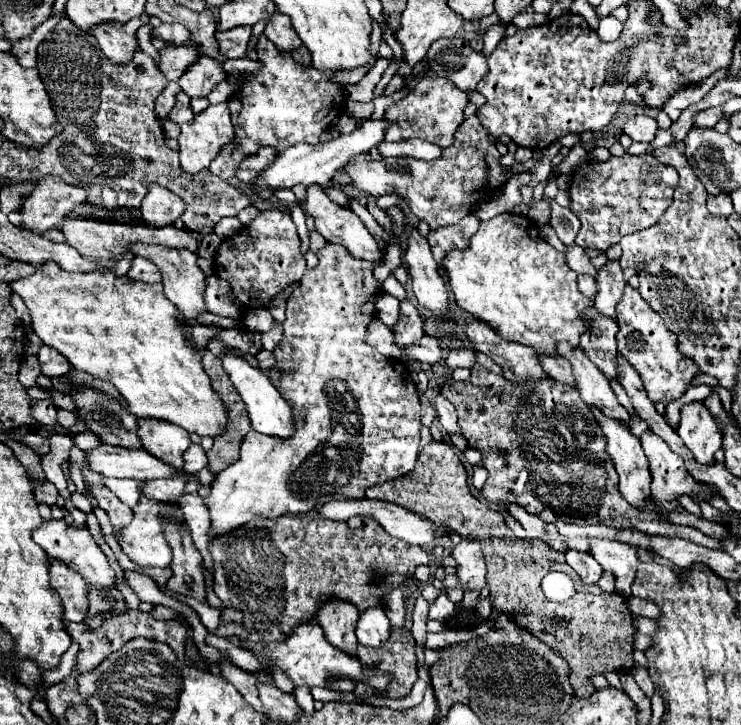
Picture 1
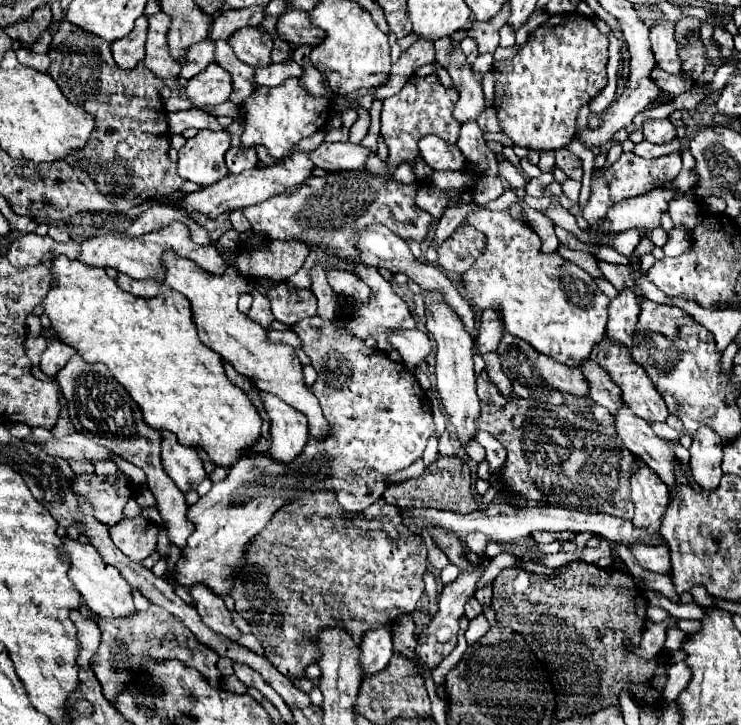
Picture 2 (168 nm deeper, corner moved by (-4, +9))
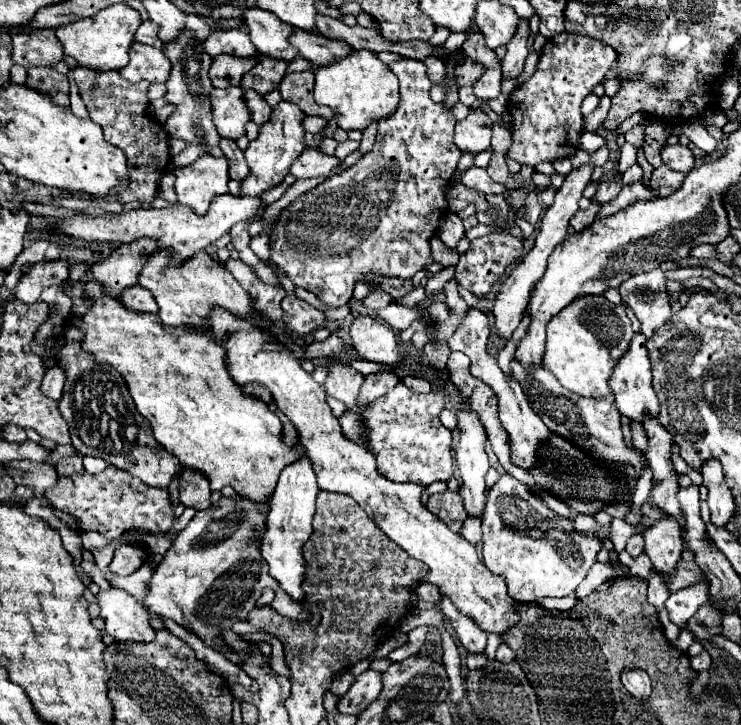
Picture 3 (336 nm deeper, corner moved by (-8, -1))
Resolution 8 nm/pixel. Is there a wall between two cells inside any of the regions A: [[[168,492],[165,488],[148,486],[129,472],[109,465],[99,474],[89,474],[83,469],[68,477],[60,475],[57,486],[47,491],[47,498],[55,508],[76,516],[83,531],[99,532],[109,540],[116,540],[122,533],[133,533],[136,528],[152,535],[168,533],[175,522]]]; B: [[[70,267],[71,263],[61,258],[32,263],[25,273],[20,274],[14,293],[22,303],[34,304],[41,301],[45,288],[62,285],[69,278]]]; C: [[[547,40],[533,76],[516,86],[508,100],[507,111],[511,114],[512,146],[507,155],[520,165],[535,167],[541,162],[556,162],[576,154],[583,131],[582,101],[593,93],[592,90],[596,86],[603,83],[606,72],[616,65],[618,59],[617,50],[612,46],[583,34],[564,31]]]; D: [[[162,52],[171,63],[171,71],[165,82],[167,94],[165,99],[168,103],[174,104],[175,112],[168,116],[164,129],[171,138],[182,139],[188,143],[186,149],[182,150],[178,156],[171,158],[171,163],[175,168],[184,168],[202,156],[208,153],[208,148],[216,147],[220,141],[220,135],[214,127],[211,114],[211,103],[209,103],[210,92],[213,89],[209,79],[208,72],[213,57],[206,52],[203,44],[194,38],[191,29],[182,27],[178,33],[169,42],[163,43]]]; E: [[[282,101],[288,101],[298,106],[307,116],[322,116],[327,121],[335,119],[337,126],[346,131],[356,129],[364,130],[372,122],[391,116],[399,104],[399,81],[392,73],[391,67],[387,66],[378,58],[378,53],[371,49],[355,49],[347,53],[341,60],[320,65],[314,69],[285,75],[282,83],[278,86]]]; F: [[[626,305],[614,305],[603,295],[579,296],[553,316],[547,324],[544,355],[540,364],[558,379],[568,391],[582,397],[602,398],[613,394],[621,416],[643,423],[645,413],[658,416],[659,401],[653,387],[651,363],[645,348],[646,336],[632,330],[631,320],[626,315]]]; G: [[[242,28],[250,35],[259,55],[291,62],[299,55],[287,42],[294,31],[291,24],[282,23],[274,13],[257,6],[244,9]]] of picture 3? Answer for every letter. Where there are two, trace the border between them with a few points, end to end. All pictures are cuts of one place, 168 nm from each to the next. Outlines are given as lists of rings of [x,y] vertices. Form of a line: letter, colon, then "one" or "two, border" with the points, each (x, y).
A: one
B: one
C: one
D: one
E: two, border (314, 69), (313, 99), (318, 103), (327, 105), (332, 110), (334, 117)
F: two, border (635, 333), (611, 369), (607, 386), (612, 393)
G: one

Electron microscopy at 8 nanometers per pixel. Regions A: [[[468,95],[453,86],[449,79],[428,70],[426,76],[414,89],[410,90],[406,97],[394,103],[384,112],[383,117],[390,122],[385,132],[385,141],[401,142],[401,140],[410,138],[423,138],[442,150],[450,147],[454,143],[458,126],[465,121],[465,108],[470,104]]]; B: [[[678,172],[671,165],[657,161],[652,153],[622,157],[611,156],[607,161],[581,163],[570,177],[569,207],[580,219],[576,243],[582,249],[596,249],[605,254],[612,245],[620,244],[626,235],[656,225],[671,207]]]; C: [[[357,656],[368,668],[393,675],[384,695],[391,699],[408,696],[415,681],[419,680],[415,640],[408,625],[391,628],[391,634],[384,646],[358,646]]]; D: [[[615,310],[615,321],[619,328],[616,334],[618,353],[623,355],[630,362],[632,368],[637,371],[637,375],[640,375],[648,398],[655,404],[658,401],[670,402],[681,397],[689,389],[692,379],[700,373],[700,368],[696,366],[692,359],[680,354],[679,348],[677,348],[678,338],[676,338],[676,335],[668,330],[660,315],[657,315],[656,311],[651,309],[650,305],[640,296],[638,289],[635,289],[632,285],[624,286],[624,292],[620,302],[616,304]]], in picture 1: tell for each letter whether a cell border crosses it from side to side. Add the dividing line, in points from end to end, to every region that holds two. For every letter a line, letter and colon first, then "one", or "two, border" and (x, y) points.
A: one
B: one
C: one
D: one

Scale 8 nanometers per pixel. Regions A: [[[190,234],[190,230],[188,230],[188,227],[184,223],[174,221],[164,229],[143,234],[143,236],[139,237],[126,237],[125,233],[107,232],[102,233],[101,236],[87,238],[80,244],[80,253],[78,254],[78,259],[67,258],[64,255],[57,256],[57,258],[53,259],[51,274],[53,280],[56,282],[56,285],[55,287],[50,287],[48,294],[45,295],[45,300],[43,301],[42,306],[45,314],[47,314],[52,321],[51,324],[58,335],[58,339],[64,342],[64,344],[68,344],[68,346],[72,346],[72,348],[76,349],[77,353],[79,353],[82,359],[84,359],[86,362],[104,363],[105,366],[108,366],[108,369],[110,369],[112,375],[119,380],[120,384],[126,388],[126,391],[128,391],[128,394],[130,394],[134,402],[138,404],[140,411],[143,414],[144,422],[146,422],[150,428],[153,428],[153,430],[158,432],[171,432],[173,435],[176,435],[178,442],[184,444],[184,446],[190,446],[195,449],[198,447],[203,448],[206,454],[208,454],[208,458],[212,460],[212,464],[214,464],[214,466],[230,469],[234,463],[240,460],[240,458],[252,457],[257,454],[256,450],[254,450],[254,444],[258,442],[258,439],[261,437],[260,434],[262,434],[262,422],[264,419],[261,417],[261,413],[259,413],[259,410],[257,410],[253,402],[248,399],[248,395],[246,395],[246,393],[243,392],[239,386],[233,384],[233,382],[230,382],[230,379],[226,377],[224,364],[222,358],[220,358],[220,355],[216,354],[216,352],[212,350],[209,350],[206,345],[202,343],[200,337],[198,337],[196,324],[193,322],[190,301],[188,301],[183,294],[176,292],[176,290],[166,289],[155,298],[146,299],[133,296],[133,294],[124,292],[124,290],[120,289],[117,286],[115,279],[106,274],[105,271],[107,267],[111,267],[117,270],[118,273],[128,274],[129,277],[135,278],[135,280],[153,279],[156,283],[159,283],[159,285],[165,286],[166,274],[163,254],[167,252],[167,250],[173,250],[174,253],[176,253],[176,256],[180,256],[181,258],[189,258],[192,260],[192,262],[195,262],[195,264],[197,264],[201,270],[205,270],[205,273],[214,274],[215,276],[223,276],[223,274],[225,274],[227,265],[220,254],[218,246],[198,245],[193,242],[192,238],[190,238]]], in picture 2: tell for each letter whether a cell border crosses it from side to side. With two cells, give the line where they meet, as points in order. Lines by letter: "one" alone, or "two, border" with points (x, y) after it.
A: two, border (77, 259), (91, 265), (104, 269)

